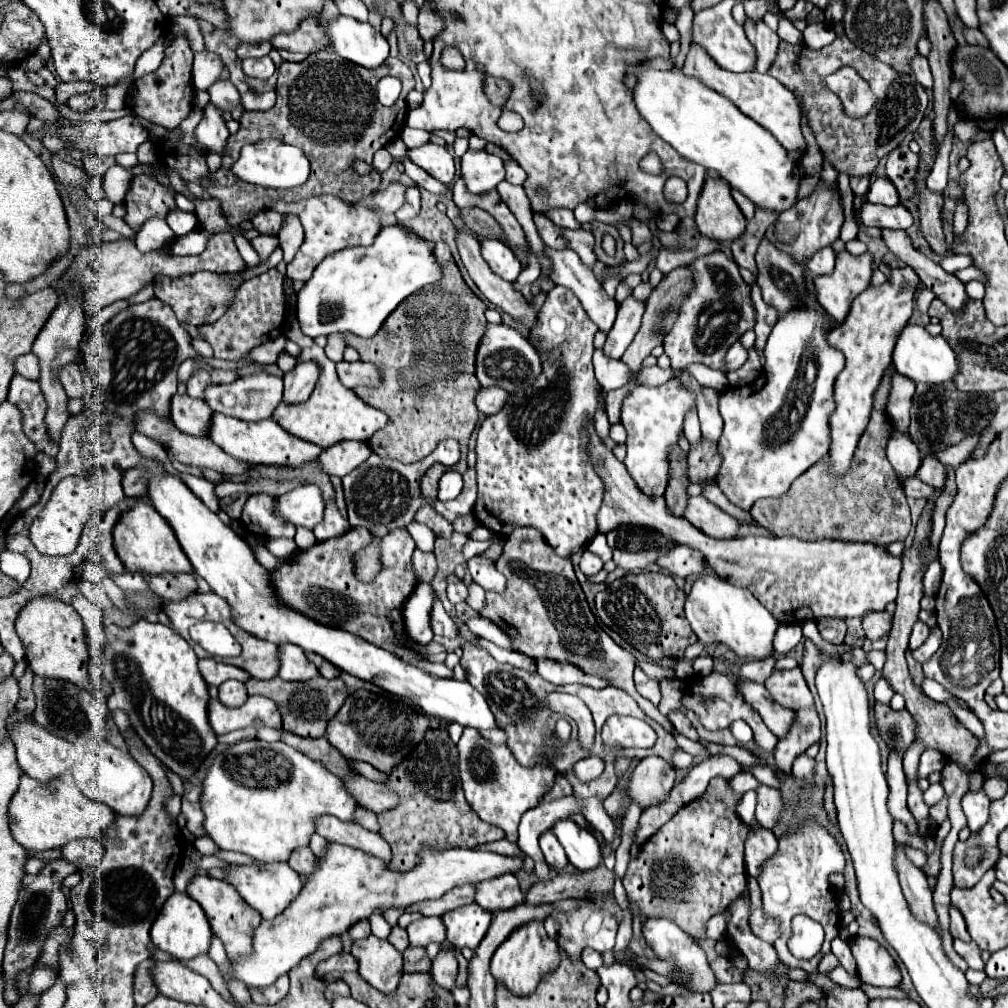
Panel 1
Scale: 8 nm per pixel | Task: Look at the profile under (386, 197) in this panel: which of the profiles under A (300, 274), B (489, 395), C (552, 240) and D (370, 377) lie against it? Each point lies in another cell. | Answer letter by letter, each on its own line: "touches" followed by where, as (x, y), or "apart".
A: touches (376, 210)
B: apart
C: apart
D: apart

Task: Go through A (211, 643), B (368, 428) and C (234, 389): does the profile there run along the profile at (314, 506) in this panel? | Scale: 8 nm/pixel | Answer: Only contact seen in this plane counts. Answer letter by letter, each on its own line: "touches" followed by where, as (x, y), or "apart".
A: apart
B: apart
C: apart

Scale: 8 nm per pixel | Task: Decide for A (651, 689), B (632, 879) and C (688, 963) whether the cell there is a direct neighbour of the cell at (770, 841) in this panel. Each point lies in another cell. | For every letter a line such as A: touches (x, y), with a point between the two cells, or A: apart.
A: apart
B: touches (743, 852)
C: apart

